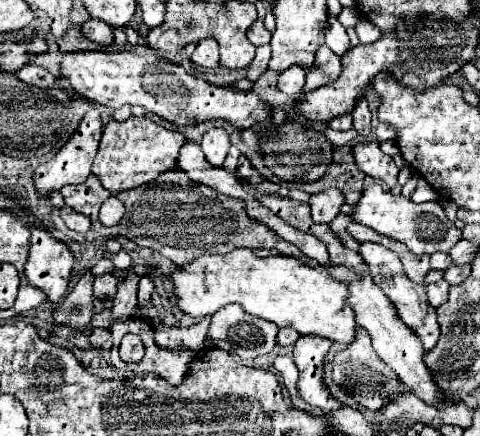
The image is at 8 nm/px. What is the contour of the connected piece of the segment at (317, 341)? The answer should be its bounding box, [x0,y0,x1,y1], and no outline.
[293,336,343,414]

